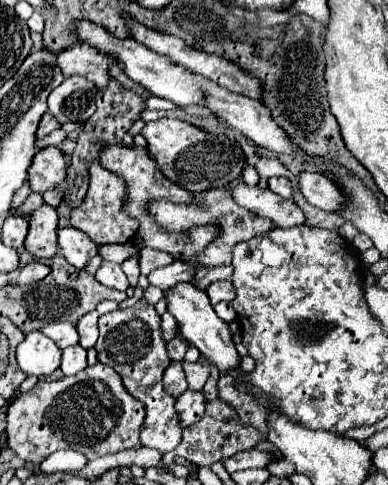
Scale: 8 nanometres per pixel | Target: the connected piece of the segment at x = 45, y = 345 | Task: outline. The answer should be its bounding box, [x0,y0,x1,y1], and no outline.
[17,331,61,377]

